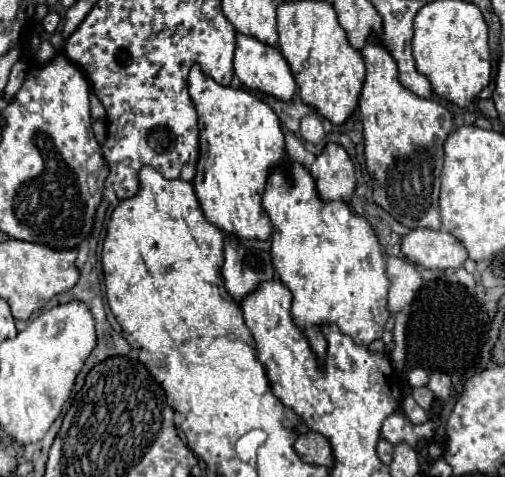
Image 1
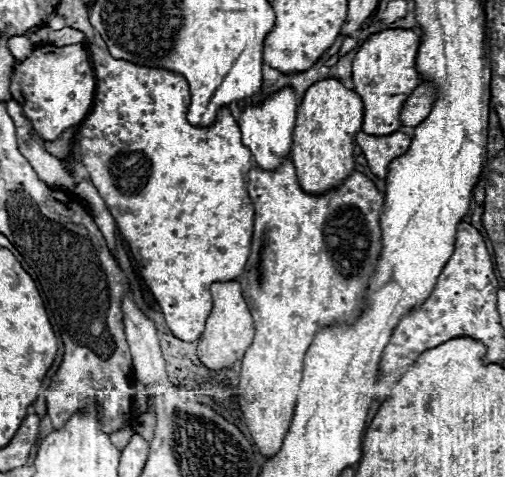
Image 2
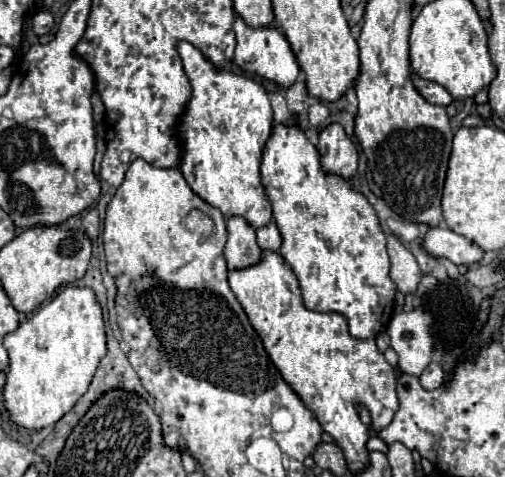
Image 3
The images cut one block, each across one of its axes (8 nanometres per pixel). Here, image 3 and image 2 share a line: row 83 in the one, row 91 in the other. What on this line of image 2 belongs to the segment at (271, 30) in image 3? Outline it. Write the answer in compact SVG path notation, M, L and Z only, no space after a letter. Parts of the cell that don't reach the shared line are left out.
M290 86L280 88L278 92L270 94L264 102L246 106L238 118L238 126L242 130L242 142L252 152L256 164L264 170L276 170L282 158L290 158L292 148L292 130L296 124L296 96Z

